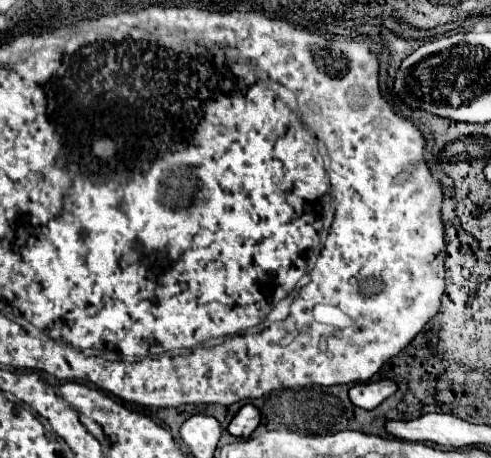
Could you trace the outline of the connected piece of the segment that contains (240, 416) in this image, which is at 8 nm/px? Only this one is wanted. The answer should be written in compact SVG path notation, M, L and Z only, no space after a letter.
M243 405L239 409L239 413L231 419L227 431L233 435L233 437L249 437L255 427L259 425L259 411L253 407L253 405Z

